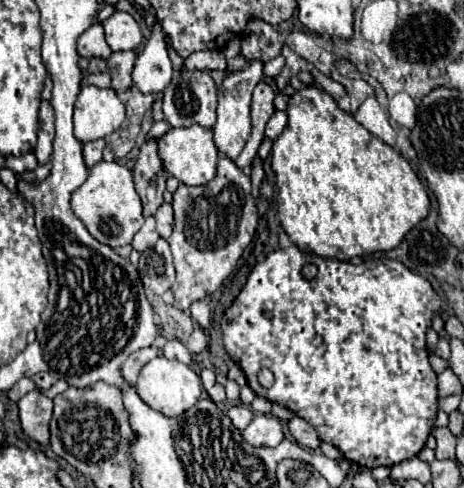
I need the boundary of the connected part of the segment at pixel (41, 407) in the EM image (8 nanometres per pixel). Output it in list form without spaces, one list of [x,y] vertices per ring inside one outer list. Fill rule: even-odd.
[[[24,395],[18,401],[20,423],[28,437],[48,445],[48,423],[52,417],[52,401],[46,395]]]

